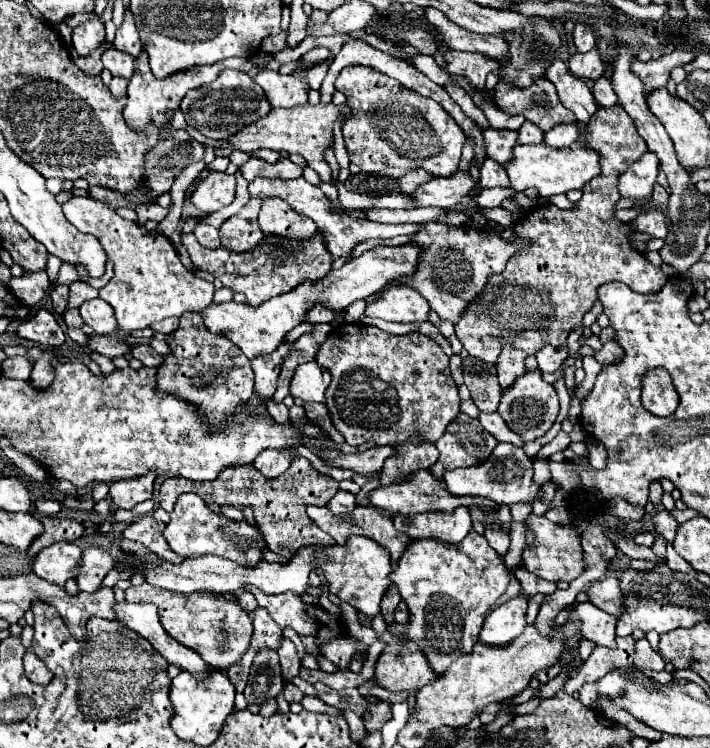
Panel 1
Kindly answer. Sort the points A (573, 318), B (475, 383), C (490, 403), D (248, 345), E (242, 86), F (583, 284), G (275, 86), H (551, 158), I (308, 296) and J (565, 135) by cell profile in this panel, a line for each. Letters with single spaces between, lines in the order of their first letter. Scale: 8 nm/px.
A F
B C
D I
E
G
H
J

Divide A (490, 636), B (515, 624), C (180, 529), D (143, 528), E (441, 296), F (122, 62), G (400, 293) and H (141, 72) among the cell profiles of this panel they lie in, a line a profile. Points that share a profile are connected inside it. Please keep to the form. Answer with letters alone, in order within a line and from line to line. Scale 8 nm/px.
A B
C
D
E
F
G
H

